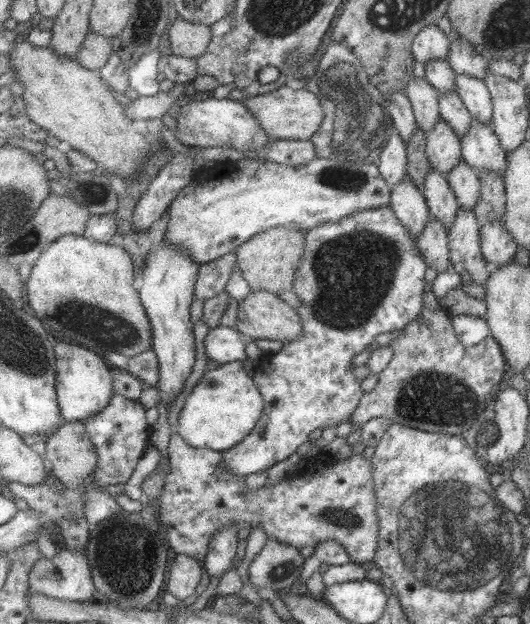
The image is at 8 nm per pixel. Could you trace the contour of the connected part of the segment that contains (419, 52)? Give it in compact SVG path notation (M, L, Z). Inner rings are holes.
M436 23L421 29L412 43L412 56L425 66L433 60L446 60L449 53L452 35L447 35Z

